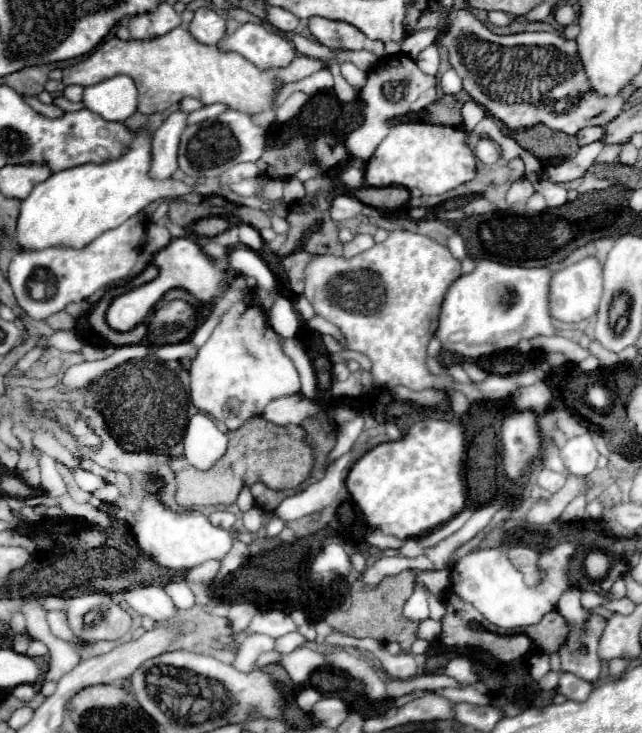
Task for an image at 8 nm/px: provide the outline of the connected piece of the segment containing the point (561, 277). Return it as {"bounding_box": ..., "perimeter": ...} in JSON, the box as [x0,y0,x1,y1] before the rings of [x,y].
{"bounding_box":[550,257,602,323],"perimeter":[[[586,257],[566,269],[560,269],[552,275],[550,283],[550,315],[554,319],[574,323],[574,321],[584,321],[592,315],[598,313],[600,297],[602,297],[602,265],[594,257]]]}

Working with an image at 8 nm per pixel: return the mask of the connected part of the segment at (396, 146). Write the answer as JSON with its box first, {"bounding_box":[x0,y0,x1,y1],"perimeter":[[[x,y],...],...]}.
{"bounding_box":[366,121,476,195],"perimeter":[[[408,121],[393,124],[384,141],[378,145],[366,167],[366,185],[400,185],[406,189],[416,187],[424,195],[442,195],[462,183],[472,181],[474,175],[476,155],[466,145],[466,135],[462,129],[424,121]]]}

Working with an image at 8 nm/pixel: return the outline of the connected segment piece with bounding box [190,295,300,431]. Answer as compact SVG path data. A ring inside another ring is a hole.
M250 295L222 315L210 339L200 347L198 357L190 365L192 403L200 411L220 419L230 431L238 429L246 419L260 415L272 399L296 395L298 391L298 371L282 353L274 331L266 325L262 309Z

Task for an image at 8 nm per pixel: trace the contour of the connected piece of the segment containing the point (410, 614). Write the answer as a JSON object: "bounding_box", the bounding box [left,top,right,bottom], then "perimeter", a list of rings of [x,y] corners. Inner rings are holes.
{"bounding_box":[404,587,428,621],"perimeter":[[[416,587],[412,597],[404,605],[404,615],[412,621],[422,621],[428,617],[428,589]]]}

